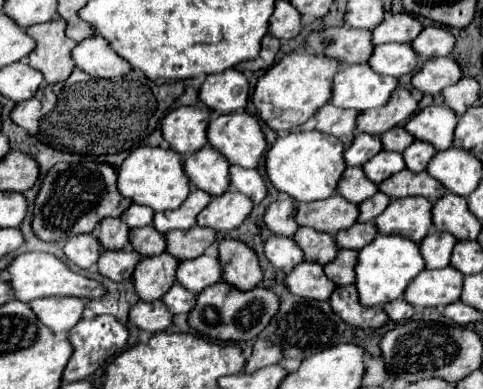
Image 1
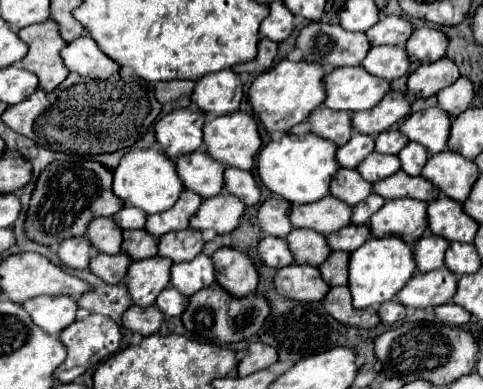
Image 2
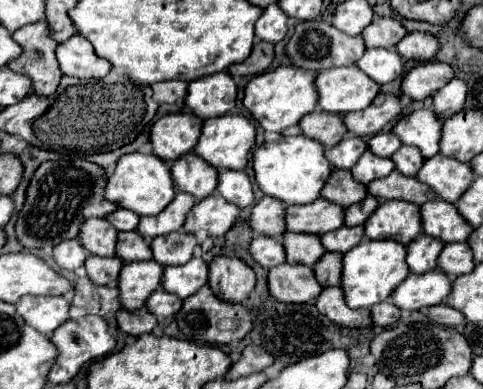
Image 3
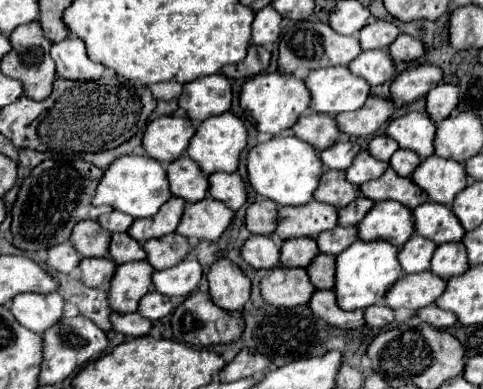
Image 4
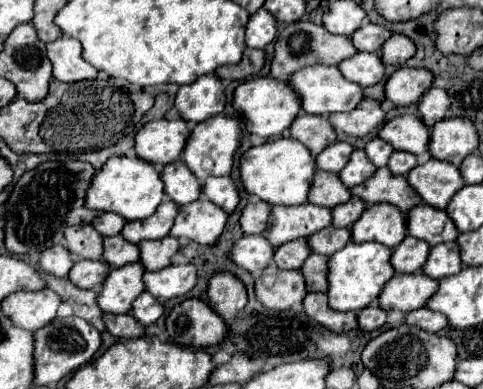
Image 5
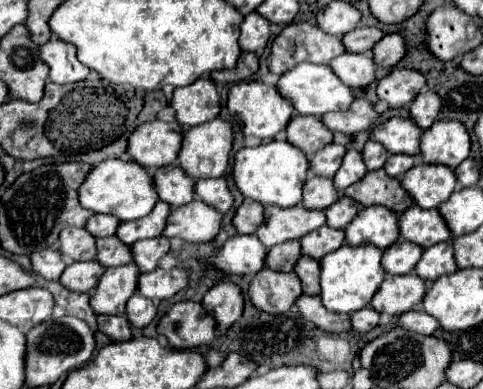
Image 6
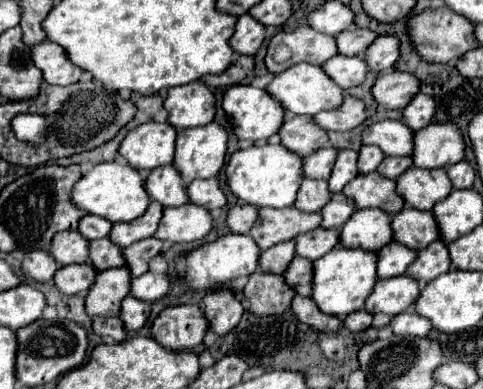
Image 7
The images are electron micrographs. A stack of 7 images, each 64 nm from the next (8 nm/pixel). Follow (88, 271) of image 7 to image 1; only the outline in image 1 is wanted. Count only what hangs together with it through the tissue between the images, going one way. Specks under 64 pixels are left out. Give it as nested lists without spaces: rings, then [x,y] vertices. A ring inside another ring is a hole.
[[[106,250],[98,260],[98,270],[102,276],[114,282],[124,282],[132,278],[132,272],[140,260],[142,256],[134,250],[118,250],[118,252]]]

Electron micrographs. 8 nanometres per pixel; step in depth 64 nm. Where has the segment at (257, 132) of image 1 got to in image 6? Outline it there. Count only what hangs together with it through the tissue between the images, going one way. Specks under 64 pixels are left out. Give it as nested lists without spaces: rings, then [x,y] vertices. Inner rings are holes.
[[[216,118],[186,130],[178,154],[180,166],[194,180],[220,178],[226,174],[234,142],[232,124]]]

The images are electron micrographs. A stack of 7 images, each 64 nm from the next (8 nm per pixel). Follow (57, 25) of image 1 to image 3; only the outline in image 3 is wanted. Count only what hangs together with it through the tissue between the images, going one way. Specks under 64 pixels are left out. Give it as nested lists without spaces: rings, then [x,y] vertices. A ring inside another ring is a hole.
[[[46,22],[26,24],[24,28],[16,30],[14,40],[24,48],[24,54],[14,58],[8,68],[26,76],[32,76],[32,92],[38,96],[50,96],[56,92],[60,78],[56,48],[58,42],[50,38],[50,28]]]

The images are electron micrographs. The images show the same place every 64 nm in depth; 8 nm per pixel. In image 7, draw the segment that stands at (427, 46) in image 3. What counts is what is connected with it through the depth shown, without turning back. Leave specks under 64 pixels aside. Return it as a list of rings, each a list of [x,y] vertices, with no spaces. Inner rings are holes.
[[[378,36],[366,50],[366,64],[372,72],[390,72],[400,56],[400,40],[396,36]]]

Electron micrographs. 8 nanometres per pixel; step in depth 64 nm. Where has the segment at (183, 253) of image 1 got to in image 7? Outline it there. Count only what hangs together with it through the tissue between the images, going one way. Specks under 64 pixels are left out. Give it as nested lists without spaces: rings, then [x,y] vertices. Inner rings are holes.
[[[146,238],[146,240],[140,240],[140,242],[124,248],[126,264],[128,264],[132,276],[142,276],[144,272],[148,272],[148,262],[162,252],[162,246],[164,246],[162,240]]]

